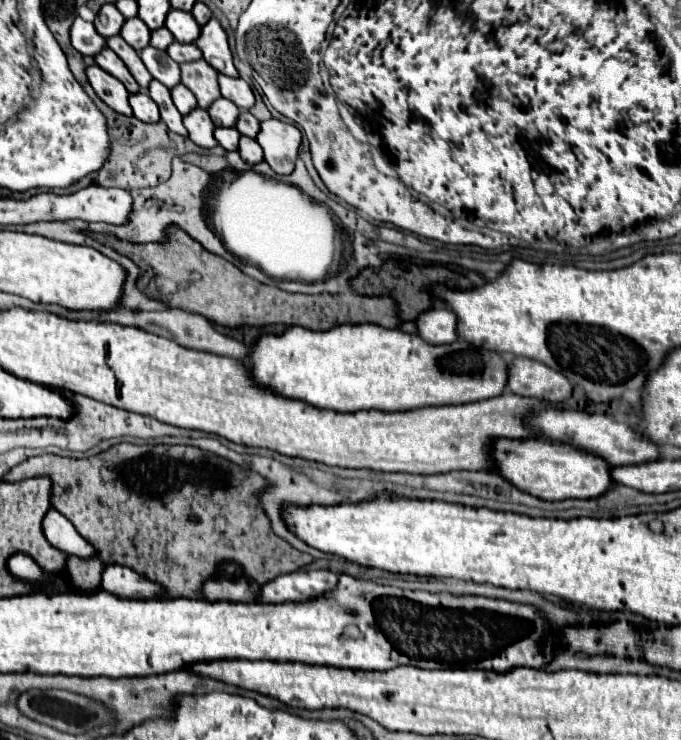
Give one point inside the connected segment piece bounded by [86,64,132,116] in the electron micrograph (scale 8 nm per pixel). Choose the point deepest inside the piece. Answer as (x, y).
(109, 90)

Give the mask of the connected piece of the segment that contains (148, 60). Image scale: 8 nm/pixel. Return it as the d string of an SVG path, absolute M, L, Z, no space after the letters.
M148 46L140 52L140 58L146 64L148 72L166 88L174 88L180 82L180 66L174 60L170 60L170 56L164 50Z

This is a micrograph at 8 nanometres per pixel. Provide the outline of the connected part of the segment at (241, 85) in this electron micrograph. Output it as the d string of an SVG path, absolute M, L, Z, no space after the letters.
M218 74L218 82L220 82L222 96L228 98L228 100L232 100L238 108L248 110L248 108L254 106L254 94L252 94L252 88L248 86L246 80Z

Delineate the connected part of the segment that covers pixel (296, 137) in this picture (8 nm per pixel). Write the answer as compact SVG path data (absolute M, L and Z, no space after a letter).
M270 118L260 124L258 144L264 150L264 160L276 174L292 174L298 158L302 134L294 124Z

